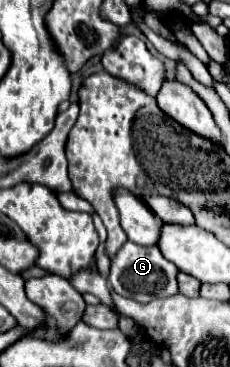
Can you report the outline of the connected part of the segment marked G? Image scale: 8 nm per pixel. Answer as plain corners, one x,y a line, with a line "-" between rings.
128,240
110,260
108,282
120,296
132,298
136,302
150,302
152,298
166,298
178,292
176,274
178,268
170,260
166,260
160,250
156,250
156,246
140,246

